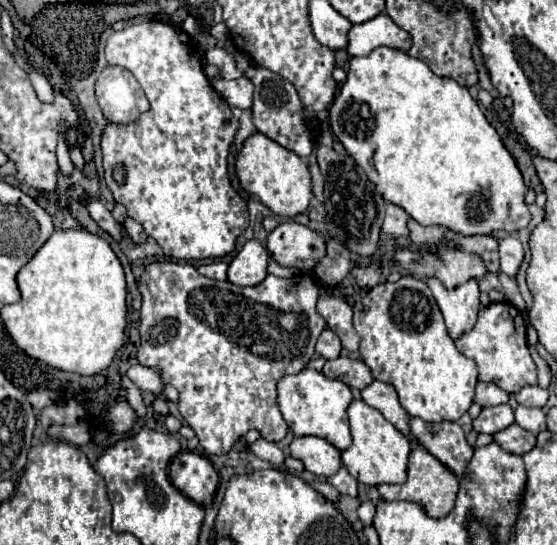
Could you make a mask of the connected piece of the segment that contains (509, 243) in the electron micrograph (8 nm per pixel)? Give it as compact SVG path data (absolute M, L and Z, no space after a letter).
M492 232L490 236L496 238L496 242L498 242L498 254L500 254L500 268L502 268L502 272L506 272L512 278L516 274L522 258L524 258L520 240L514 234Z

